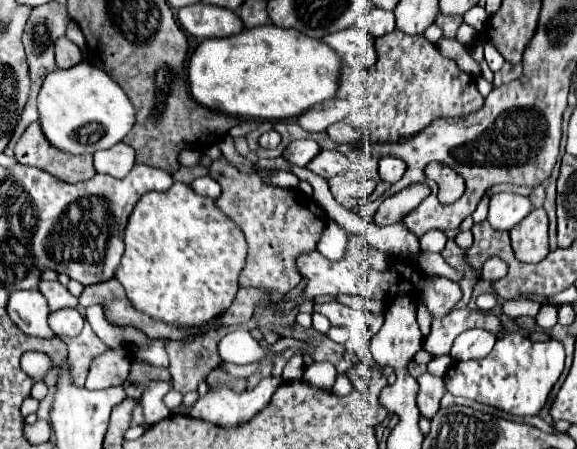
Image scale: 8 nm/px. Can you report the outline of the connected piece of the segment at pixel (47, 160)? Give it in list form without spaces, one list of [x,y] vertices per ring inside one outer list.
[[[32,123],[24,131],[20,141],[16,143],[16,159],[22,165],[38,167],[68,183],[90,179],[96,175],[92,155],[68,155],[50,147],[40,129],[40,123]]]

